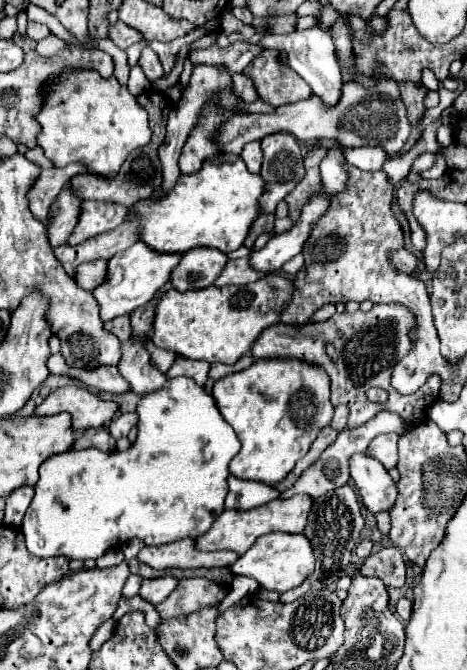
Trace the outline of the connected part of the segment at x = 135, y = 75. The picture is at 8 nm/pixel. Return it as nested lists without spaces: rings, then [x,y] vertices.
[[[138,64],[130,70],[127,87],[130,93],[134,96],[146,93],[146,91],[151,89],[151,83],[148,81]]]

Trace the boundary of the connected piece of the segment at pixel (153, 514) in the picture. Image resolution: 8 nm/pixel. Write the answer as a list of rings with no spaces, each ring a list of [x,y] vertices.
[[[176,377],[176,379],[168,379],[166,385],[162,389],[158,389],[156,393],[150,393],[150,395],[144,395],[136,407],[136,413],[138,413],[138,437],[136,441],[132,443],[132,447],[128,451],[100,451],[100,449],[84,449],[84,451],[66,451],[62,455],[54,455],[50,459],[46,459],[42,465],[40,465],[40,481],[36,483],[36,495],[30,503],[30,509],[26,511],[24,515],[24,521],[22,521],[22,533],[24,533],[24,539],[26,539],[26,549],[36,555],[36,557],[56,557],[56,555],[64,555],[68,559],[98,559],[102,557],[108,549],[112,547],[120,547],[124,545],[126,541],[130,541],[132,537],[138,537],[142,539],[146,545],[166,545],[166,543],[172,543],[172,541],[178,541],[178,539],[194,539],[202,533],[206,533],[214,519],[218,517],[218,513],[224,511],[224,499],[226,499],[226,493],[228,493],[228,463],[232,461],[232,457],[240,451],[240,441],[234,433],[234,429],[222,419],[212,395],[208,395],[200,385],[196,385],[194,381],[190,381],[190,377]]]

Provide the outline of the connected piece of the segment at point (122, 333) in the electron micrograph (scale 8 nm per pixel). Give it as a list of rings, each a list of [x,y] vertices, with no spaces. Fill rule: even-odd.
[[[122,315],[122,317],[116,317],[116,319],[112,319],[112,321],[108,321],[108,323],[104,323],[104,327],[110,331],[110,333],[114,333],[122,343],[124,341],[128,341],[130,339],[130,335],[132,335],[132,329],[130,329],[130,319],[128,319],[128,315]]]

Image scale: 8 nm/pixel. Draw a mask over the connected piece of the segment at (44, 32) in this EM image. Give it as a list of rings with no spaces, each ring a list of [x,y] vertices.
[[[28,23],[28,31],[26,31],[28,37],[32,37],[34,41],[42,41],[44,37],[50,35],[50,29],[42,23]]]

